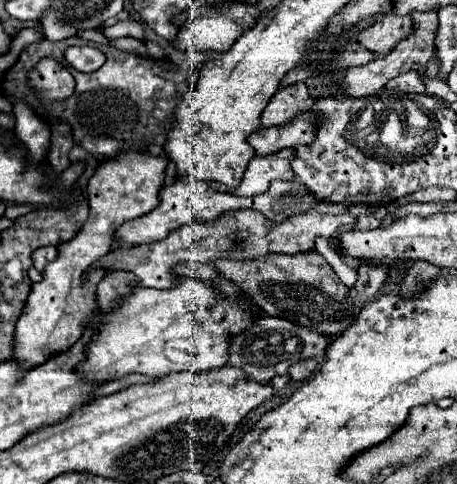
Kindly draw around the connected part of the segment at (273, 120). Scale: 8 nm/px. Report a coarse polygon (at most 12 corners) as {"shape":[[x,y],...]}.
{"shape":[[305,82],[281,88],[263,110],[265,128],[313,106]]}

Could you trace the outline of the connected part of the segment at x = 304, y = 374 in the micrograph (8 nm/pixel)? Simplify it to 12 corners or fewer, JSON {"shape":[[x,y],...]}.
{"shape":[[301,360],[289,368],[293,380],[317,372],[317,360]]}

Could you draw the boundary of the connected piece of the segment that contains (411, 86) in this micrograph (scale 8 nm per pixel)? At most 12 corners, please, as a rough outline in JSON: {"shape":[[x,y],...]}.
{"shape":[[417,72],[389,80],[387,88],[401,92],[425,92]]}

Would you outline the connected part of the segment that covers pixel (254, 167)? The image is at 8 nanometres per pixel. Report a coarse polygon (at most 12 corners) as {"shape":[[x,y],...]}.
{"shape":[[295,150],[253,158],[243,174],[239,194],[253,196],[269,182],[293,180]]}

